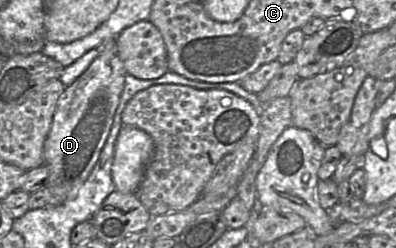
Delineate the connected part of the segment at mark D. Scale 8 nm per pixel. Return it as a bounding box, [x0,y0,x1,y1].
[44,38,127,200]

